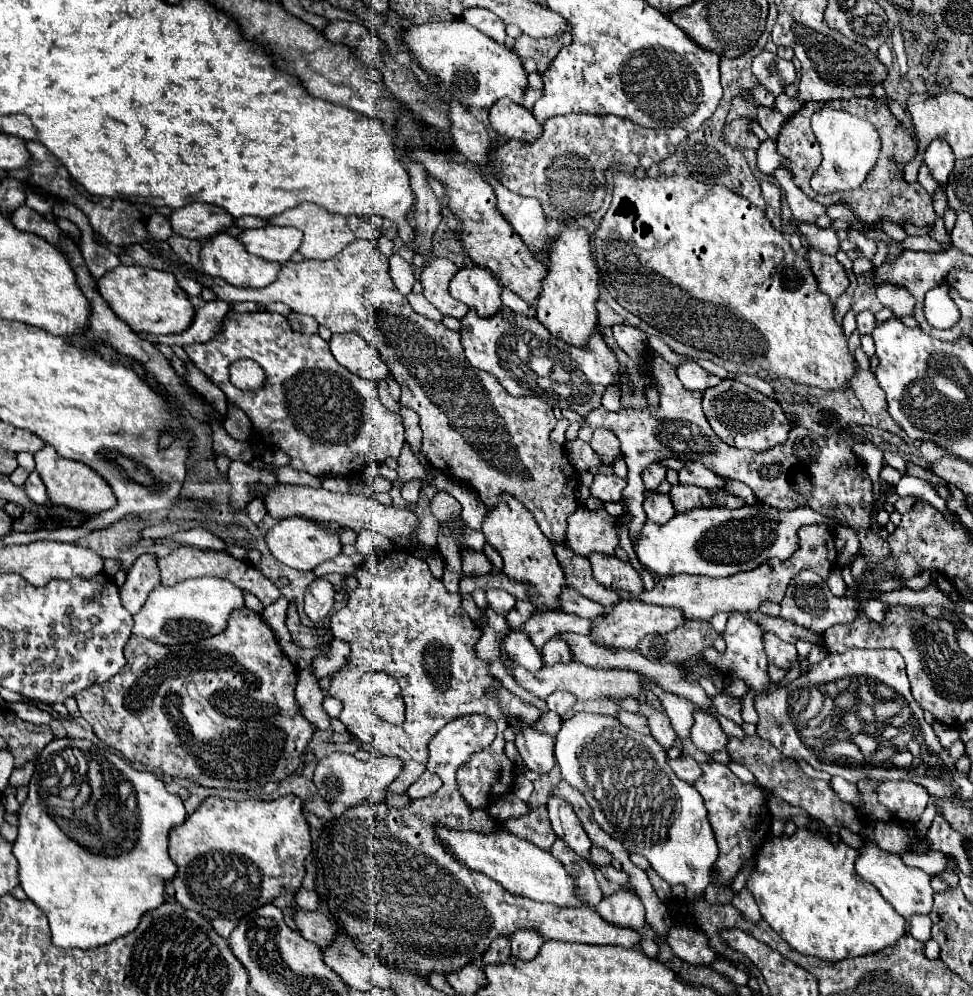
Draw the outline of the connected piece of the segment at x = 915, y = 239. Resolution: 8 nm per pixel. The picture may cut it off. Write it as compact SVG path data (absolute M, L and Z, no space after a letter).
M908 236L902 246L906 250L926 250L926 252L940 252L940 250L948 250L948 246L940 246L938 242L934 242L930 236Z

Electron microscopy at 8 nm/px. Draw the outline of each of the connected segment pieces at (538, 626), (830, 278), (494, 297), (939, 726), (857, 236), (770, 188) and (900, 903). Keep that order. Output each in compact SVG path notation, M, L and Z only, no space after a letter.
M546 612L546 614L532 614L530 620L524 624L524 632L530 636L532 644L540 650L546 640L550 640L556 632L576 632L576 634L590 634L592 622L574 614L566 612Z
M808 248L808 262L818 280L820 290L828 294L832 302L836 302L836 298L848 288L848 276L844 266L836 260L836 256L822 254L814 248Z
M480 266L462 268L450 282L450 294L452 294L452 298L456 298L456 300L468 304L470 308L474 308L480 316L494 316L502 308L502 300L500 300L502 286L498 284L496 276L490 270L480 268Z
M934 722L932 728L934 728L934 732L938 734L938 740L940 740L940 744L942 744L944 748L948 748L948 746L956 740L956 732L954 732L950 726L946 726L946 724L942 724L942 722Z
M850 230L850 232L848 232L848 240L854 242L854 244L862 250L862 254L864 254L866 258L874 258L874 254L876 254L876 242L874 242L872 238L864 236L864 234L858 232L858 230Z
M760 182L760 188L762 188L762 196L768 208L772 208L774 214L780 214L780 188L770 182Z
M864 838L864 844L858 848L858 858L856 858L856 872L862 880L872 882L880 894L894 906L894 910L904 916L906 920L914 914L928 914L932 908L932 894L934 890L930 888L930 876L920 870L920 868L908 868L898 854L882 850L876 846L870 838Z

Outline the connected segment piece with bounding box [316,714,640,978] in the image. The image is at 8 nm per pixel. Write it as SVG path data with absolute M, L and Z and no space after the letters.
M470 714L452 720L432 738L428 748L428 770L444 776L444 784L436 794L412 800L406 808L390 808L384 802L366 802L348 808L338 818L328 820L318 838L316 854L316 892L320 896L320 904L328 908L328 912L342 924L358 950L362 950L364 954L374 954L374 958L378 958L390 968L400 968L422 978L428 978L430 972L450 974L454 970L460 970L468 962L482 956L490 948L490 942L494 938L512 936L516 930L534 930L544 940L614 944L624 948L638 946L640 934L636 930L606 924L588 906L560 908L554 904L540 904L530 898L502 890L502 886L498 886L498 882L494 882L492 878L486 878L486 874L466 870L466 866L462 866L458 858L454 858L454 854L450 854L450 850L446 850L446 846L442 846L442 842L434 838L436 824L474 832L494 832L498 828L498 822L490 814L486 814L486 810L470 810L470 806L466 806L466 800L458 792L456 784L458 766L462 766L474 752L488 748L494 736L496 726L488 716Z

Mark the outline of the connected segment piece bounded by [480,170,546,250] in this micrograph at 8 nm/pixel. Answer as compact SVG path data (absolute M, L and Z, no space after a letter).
M480 170L480 174L496 192L500 214L510 222L514 232L520 234L528 246L532 246L532 250L538 250L546 238L546 218L540 202L536 198L524 198L506 190L494 176L486 174L484 170Z

